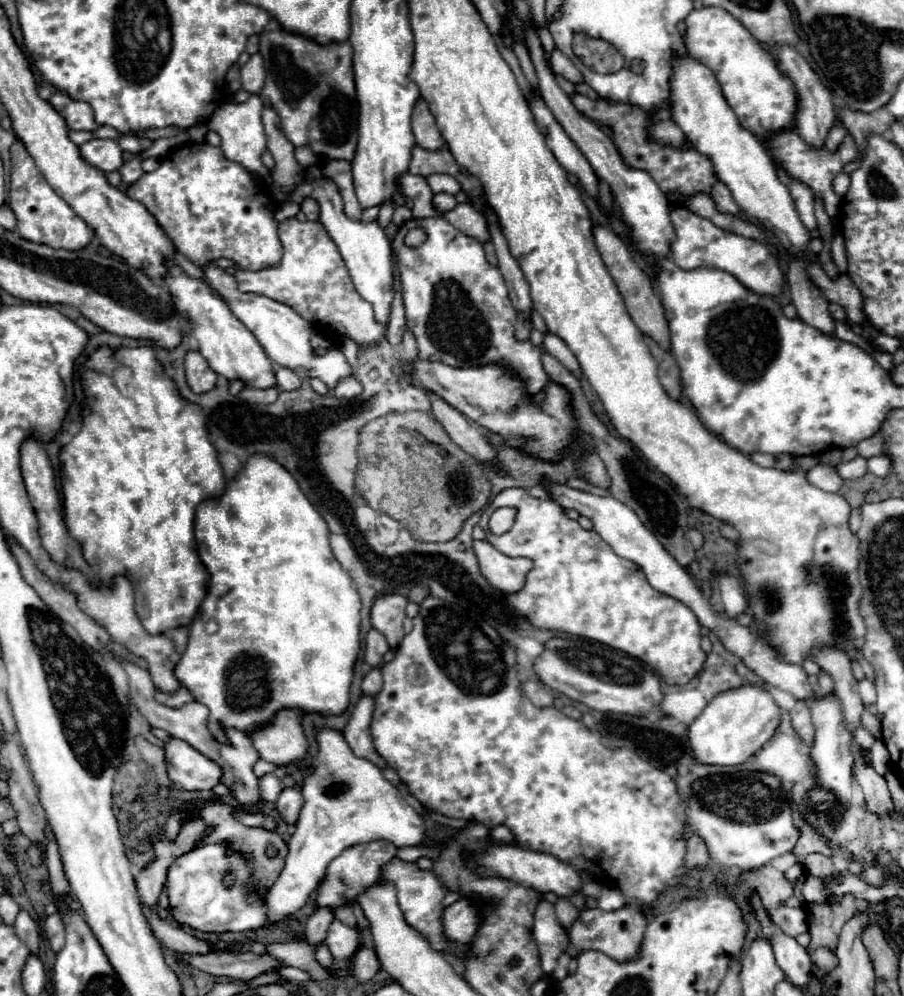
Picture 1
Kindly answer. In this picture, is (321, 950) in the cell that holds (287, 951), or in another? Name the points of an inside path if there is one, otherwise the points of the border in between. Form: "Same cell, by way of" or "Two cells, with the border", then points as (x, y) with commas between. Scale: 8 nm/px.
Two cells, with the border (314, 949), (314, 955), (316, 955), (316, 959), (319, 961), (319, 964), (323, 968), (331, 970)

